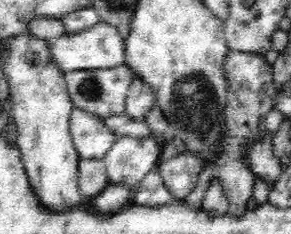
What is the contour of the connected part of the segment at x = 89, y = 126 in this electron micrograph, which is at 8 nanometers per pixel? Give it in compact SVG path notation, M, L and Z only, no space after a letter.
M76 107L71 112L73 144L81 158L103 159L119 136L112 133L98 118Z

